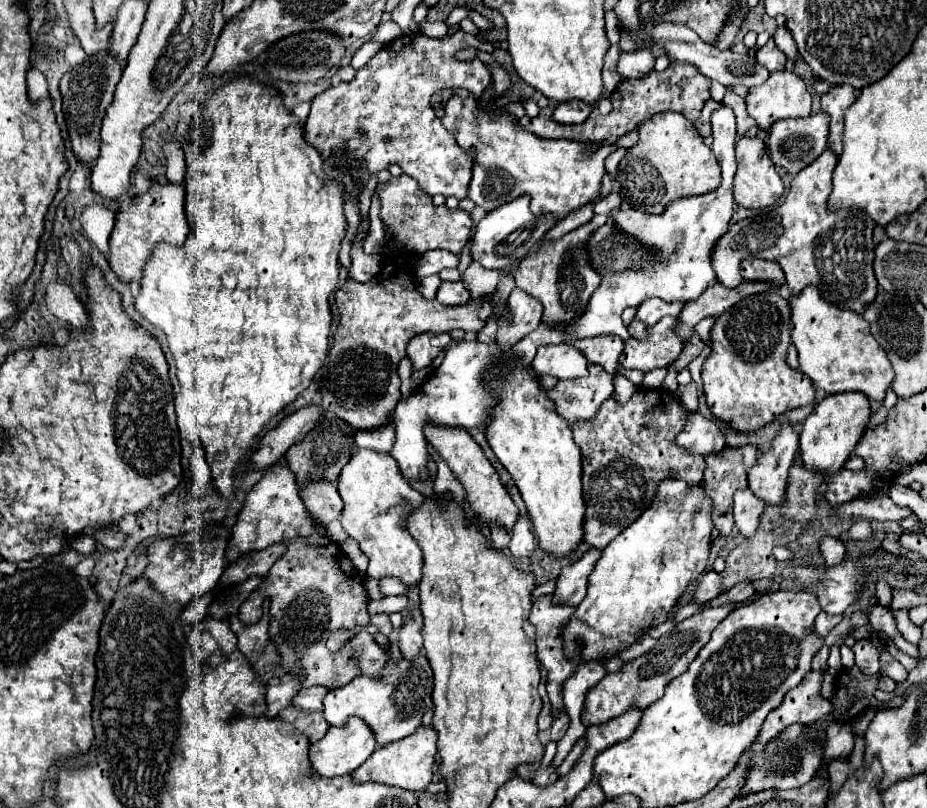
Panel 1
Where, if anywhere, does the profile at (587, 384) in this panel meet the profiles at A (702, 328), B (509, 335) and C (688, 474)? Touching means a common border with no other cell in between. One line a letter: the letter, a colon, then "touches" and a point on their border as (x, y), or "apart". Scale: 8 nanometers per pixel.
A: apart
B: apart
C: touches (595, 412)

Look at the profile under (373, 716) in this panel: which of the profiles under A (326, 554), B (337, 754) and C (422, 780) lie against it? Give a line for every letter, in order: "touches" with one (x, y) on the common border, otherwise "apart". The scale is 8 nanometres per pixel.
A: touches (360, 675)
B: touches (363, 721)
C: touches (401, 738)

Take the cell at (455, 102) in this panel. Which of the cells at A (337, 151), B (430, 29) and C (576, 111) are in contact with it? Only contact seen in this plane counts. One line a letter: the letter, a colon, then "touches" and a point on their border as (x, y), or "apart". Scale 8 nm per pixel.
A: touches (463, 149)
B: apart
C: apart

